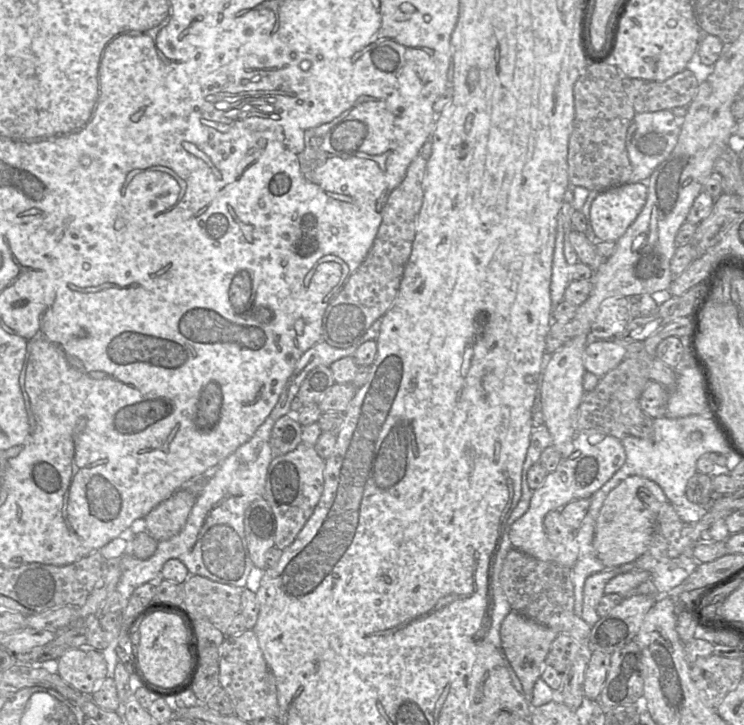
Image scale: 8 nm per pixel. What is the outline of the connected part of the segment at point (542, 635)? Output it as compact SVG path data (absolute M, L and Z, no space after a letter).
M511 610L500 628L504 653L523 686L525 698L531 702L535 682L541 677L544 662L554 639L559 633Z

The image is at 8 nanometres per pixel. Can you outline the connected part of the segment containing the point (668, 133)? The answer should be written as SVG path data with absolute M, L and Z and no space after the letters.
M671 110L635 114L626 136L626 148L632 165L628 183L647 183L654 170L676 146L683 119L684 117L675 117Z

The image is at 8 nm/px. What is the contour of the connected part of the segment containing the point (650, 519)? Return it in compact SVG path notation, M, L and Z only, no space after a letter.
M629 476L607 495L594 530L594 548L606 568L634 562L647 553L654 534L656 518L667 497L661 487L641 476Z

